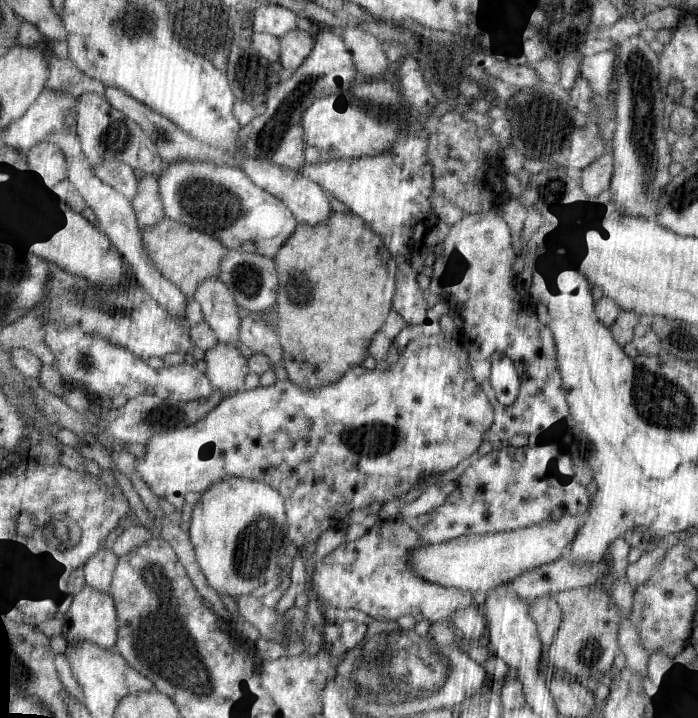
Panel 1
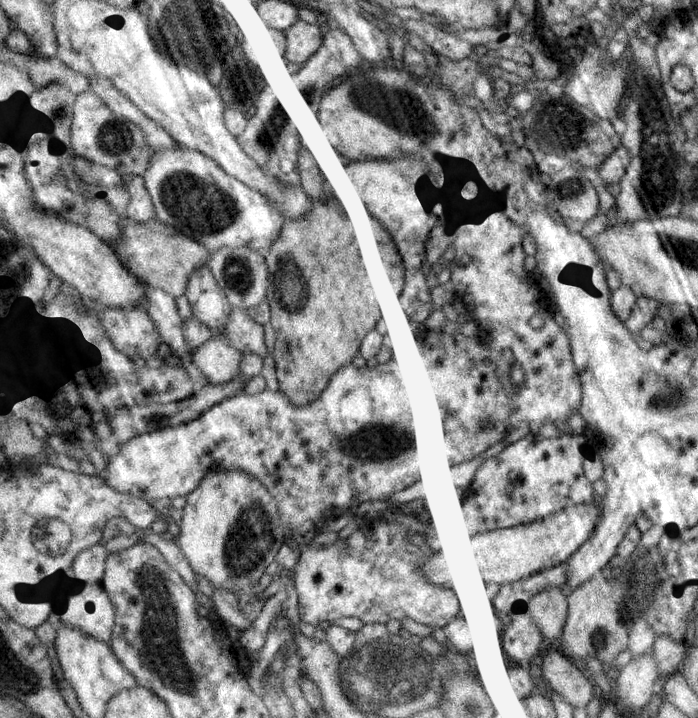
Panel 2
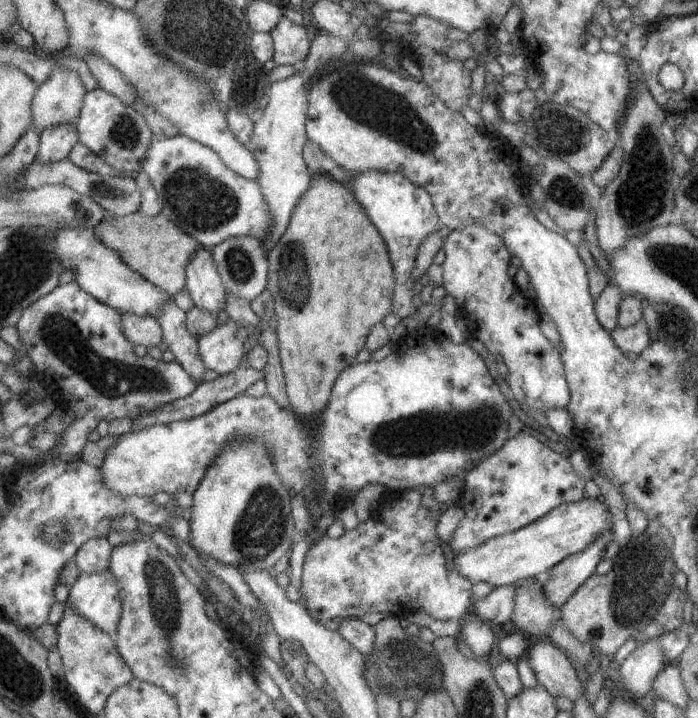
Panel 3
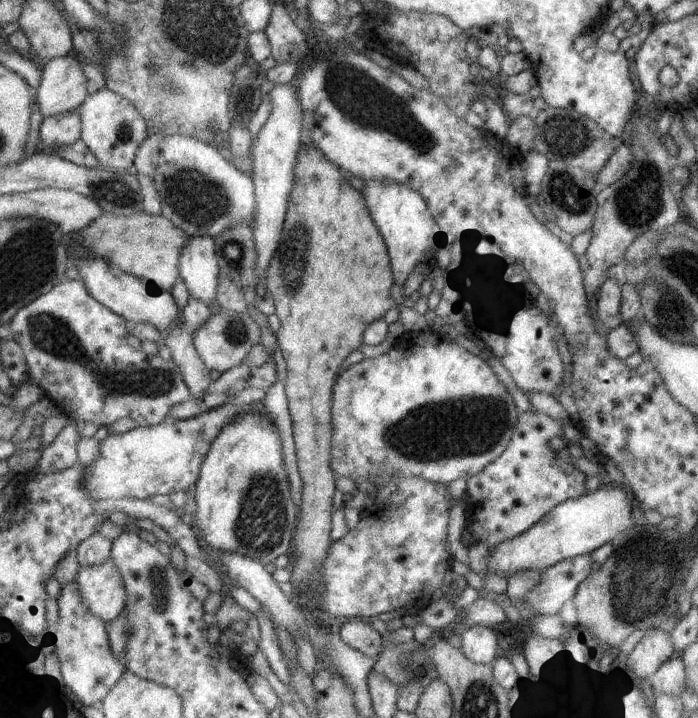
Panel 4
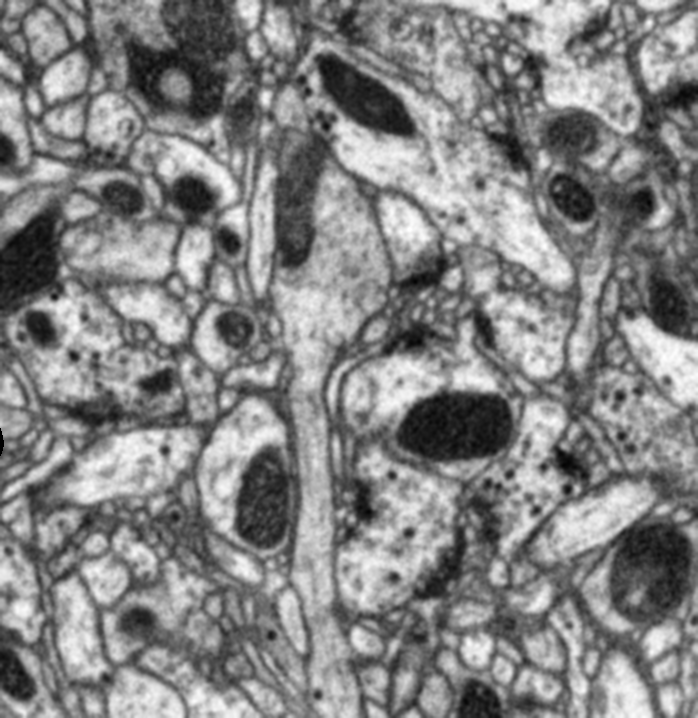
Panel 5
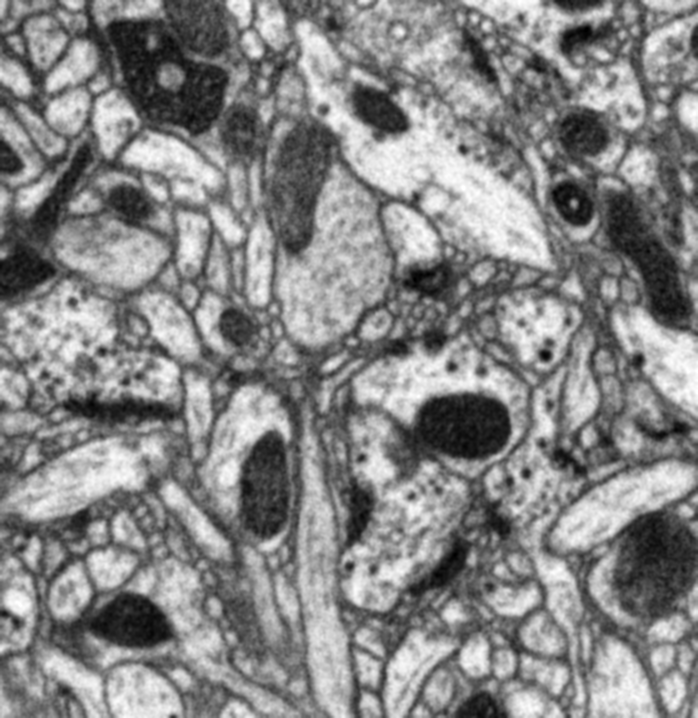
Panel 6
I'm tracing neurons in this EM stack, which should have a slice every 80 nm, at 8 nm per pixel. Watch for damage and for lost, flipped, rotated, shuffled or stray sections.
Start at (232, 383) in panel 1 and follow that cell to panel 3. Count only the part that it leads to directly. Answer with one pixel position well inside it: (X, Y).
(221, 350)

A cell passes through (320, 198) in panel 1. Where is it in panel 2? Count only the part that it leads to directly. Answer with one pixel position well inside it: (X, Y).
(95, 38)

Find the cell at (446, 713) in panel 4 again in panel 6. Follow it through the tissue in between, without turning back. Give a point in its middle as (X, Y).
(440, 688)

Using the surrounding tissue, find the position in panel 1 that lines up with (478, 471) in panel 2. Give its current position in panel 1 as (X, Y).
(466, 476)

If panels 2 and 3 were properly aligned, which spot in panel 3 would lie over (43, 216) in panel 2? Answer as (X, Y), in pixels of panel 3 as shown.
(50, 213)

